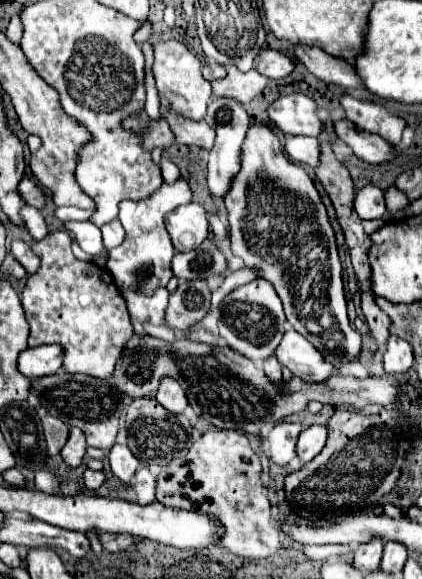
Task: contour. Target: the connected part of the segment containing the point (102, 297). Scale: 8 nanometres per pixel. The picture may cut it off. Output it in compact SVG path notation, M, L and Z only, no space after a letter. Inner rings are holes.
M58 231L50 233L42 241L32 241L32 251L40 257L40 269L28 277L22 291L22 307L26 321L30 325L28 347L38 347L44 343L58 343L64 349L64 369L68 373L84 373L98 379L108 379L114 371L116 361L120 359L126 341L132 335L132 323L128 309L124 305L122 293L116 289L108 269L98 267L96 263L80 261L72 253L72 239L68 233Z

